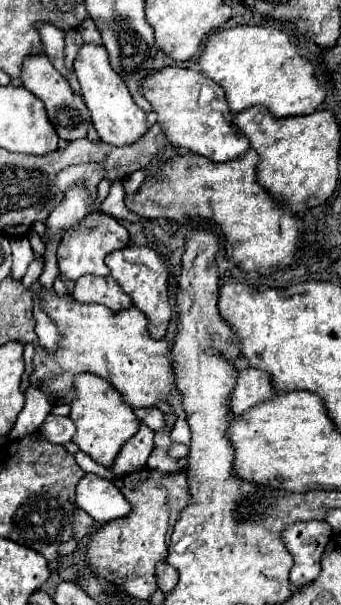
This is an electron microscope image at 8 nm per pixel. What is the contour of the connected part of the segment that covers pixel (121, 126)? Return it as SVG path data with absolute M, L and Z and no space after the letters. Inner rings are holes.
M82 44L78 56L74 60L74 72L82 86L82 98L92 114L92 124L102 142L112 146L126 146L136 142L146 132L146 114L136 106L132 94L124 80L112 70L108 62L108 52L104 46L98 44Z

